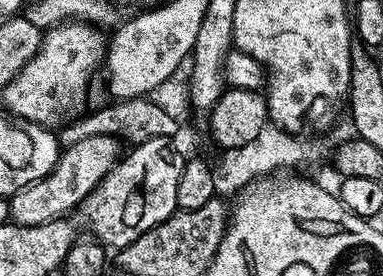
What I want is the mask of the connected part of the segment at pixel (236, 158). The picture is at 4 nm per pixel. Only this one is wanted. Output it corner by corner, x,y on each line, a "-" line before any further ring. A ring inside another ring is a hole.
348,117
337,120
331,127
322,134
316,135
312,141
302,141
297,134
289,133
280,128
274,122
268,121
256,135
255,139
246,143
243,147
230,148
225,150
220,156
220,163
215,164
213,173
213,189
217,196
228,199
241,190
250,181
254,181
258,177
267,176
277,172
278,170
294,167
290,165
298,165
302,162
310,163
319,155
329,156
334,150
343,146
346,142
358,137
356,125
-
231,195
231,197
229,197

